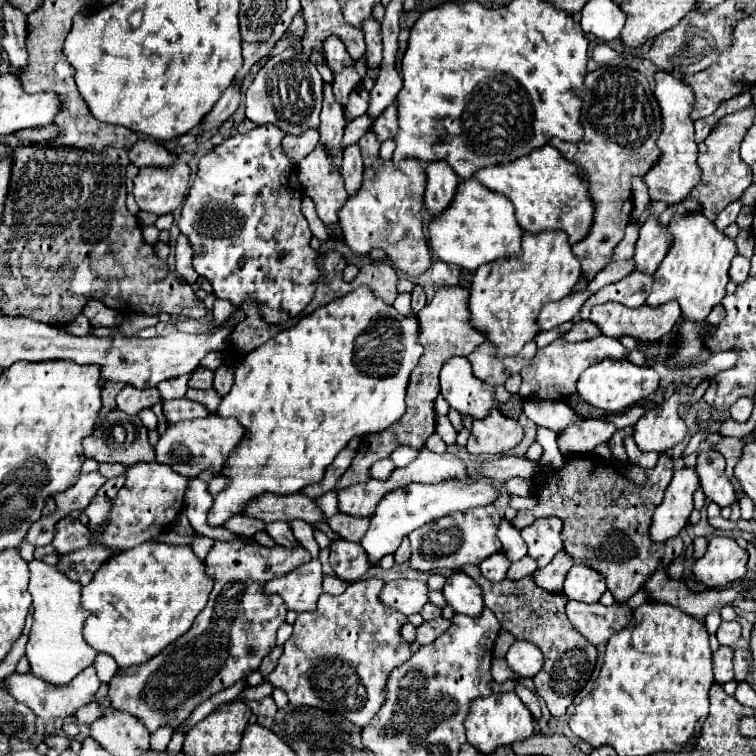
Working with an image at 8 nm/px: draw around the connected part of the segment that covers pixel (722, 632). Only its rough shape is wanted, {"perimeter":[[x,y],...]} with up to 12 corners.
{"perimeter":[[723,621],[717,629],[721,645],[733,647],[741,637],[737,621]]}

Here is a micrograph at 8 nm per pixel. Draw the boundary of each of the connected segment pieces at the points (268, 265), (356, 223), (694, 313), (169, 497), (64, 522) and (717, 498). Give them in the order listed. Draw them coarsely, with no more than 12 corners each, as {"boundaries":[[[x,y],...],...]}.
{"boundaries":[[[271,123],[203,155],[177,223],[215,297],[297,317],[319,279]],[[375,159],[339,211],[355,255],[431,267],[419,161]],[[703,213],[673,245],[645,305],[677,301],[699,323],[725,297],[735,241]],[[131,465],[95,541],[133,549],[177,521],[187,477]],[[79,519],[57,523],[53,547],[71,553],[89,544],[90,531]],[[717,451],[697,455],[695,465],[705,497],[719,507],[735,503]]]}

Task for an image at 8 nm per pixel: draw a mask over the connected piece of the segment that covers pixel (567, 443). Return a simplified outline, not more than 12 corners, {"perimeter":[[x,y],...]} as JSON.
{"perimeter":[[603,419],[567,425],[557,445],[565,457],[591,453],[617,429]]}

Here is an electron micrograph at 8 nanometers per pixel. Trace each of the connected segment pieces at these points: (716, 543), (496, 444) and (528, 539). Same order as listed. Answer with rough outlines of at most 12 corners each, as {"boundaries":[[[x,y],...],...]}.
{"boundaries":[[[713,537],[693,565],[697,581],[725,587],[747,571],[747,551]],[[497,409],[473,421],[467,451],[507,453],[523,427]],[[557,517],[521,531],[529,555],[545,567],[563,549]]]}

